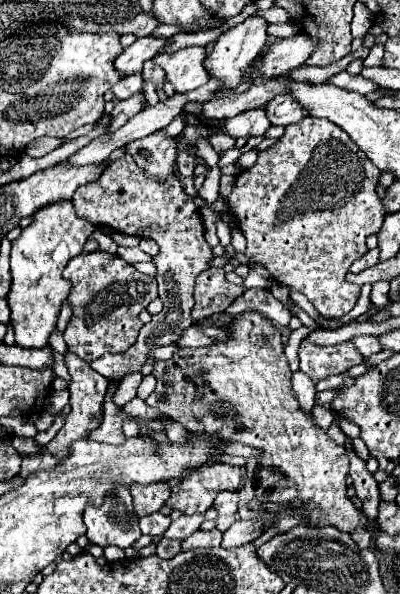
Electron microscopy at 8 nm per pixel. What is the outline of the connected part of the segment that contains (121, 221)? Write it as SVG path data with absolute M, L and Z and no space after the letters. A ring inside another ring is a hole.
M129 154L111 162L105 168L101 178L91 184L83 184L73 194L75 214L91 224L109 226L123 234L133 234L139 238L151 238L159 244L159 256L155 258L157 266L157 282L159 282L159 298L163 302L163 310L151 318L151 322L143 324L139 330L137 342L133 344L133 368L127 366L127 356L131 352L121 354L121 370L97 370L105 378L125 378L129 372L141 370L141 366L149 360L149 352L159 346L173 344L179 340L179 332L189 328L193 322L189 312L193 308L193 286L195 276L209 268L209 260L213 258L211 246L203 238L203 220L199 208L191 202L191 198L183 192L177 176L169 176L165 182L157 182L155 178L145 178L143 170L133 162ZM117 170L117 172L115 172Z

